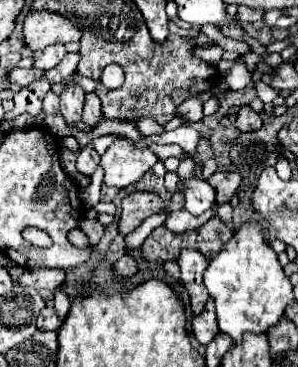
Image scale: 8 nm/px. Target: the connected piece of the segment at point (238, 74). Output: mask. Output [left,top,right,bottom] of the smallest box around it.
[221,65,253,89]

